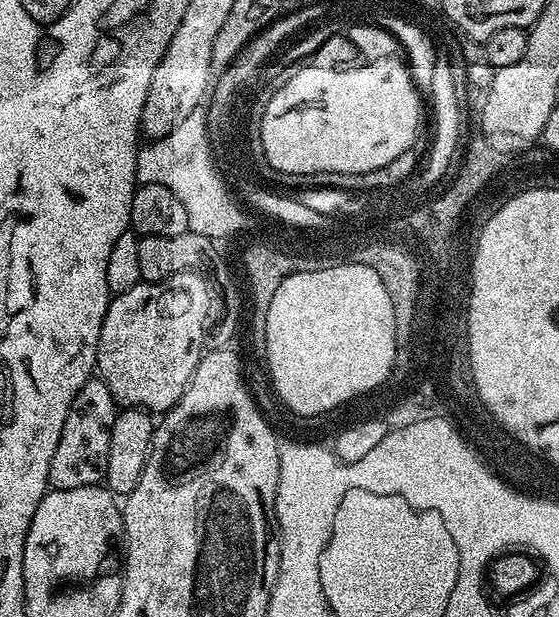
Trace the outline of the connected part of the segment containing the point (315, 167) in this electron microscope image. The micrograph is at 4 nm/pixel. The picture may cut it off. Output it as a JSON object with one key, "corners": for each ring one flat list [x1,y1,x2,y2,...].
{"corners":[[384,61,361,63,355,69,342,69,335,67,321,68,307,63,301,69,296,71,296,75,292,75,292,79,288,79,288,83,284,83,284,87,280,87,280,91,276,91,276,95,272,95,272,99,268,103,268,107,264,111,264,119,260,127,260,139,262,140,262,155,265,161,270,165,271,170,275,174,287,173,290,177,310,177,321,175,324,173,366,173,376,171,378,168,388,166,396,160,402,152,409,150,414,144,414,136,418,133,418,116,422,113,422,105,418,102,420,92,410,76,407,69,407,62,403,61]]}

